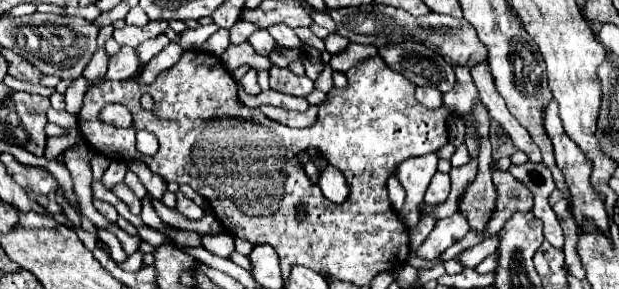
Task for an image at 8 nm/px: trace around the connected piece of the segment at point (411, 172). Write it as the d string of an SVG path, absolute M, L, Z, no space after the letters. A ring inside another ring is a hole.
M435 154L407 158L395 168L395 176L399 178L399 182L403 184L403 188L407 192L407 200L401 210L401 218L409 228L413 228L419 222L419 204L423 202L425 190L435 172L437 172Z

